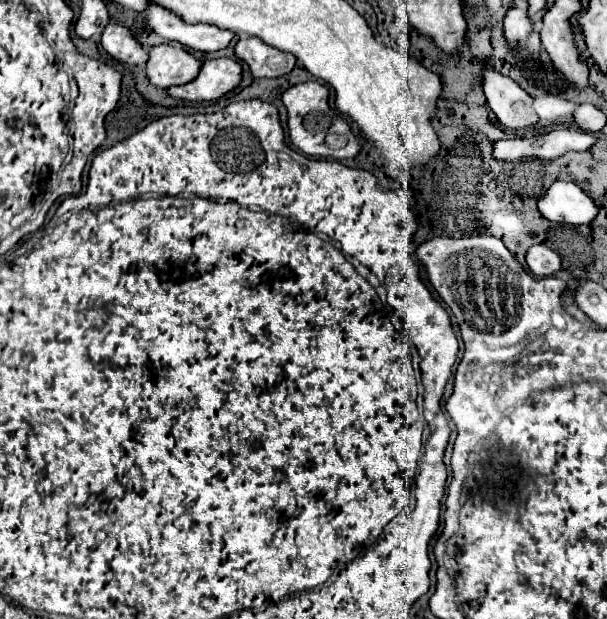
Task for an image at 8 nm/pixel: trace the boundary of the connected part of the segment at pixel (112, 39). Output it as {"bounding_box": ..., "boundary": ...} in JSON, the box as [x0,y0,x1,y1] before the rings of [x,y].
{"bounding_box":[101,24,147,66],"boundary":[[[107,24],[101,34],[101,46],[109,56],[123,64],[143,66],[147,62],[147,52],[143,50],[143,46],[121,24]]]}

